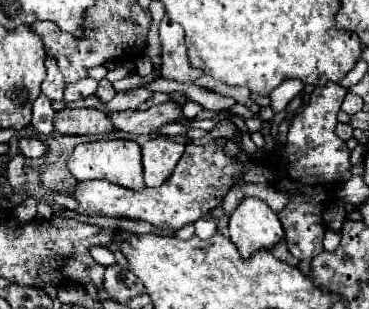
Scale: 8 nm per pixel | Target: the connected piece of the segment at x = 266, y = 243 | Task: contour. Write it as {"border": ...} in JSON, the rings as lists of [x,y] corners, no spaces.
{"border":[[[245,198],[237,206],[237,210],[233,210],[233,214],[229,218],[229,238],[237,246],[243,260],[251,258],[259,250],[269,250],[269,248],[277,246],[283,240],[283,236],[285,234],[283,234],[279,216],[267,206],[267,202],[263,202],[259,198]]]}

